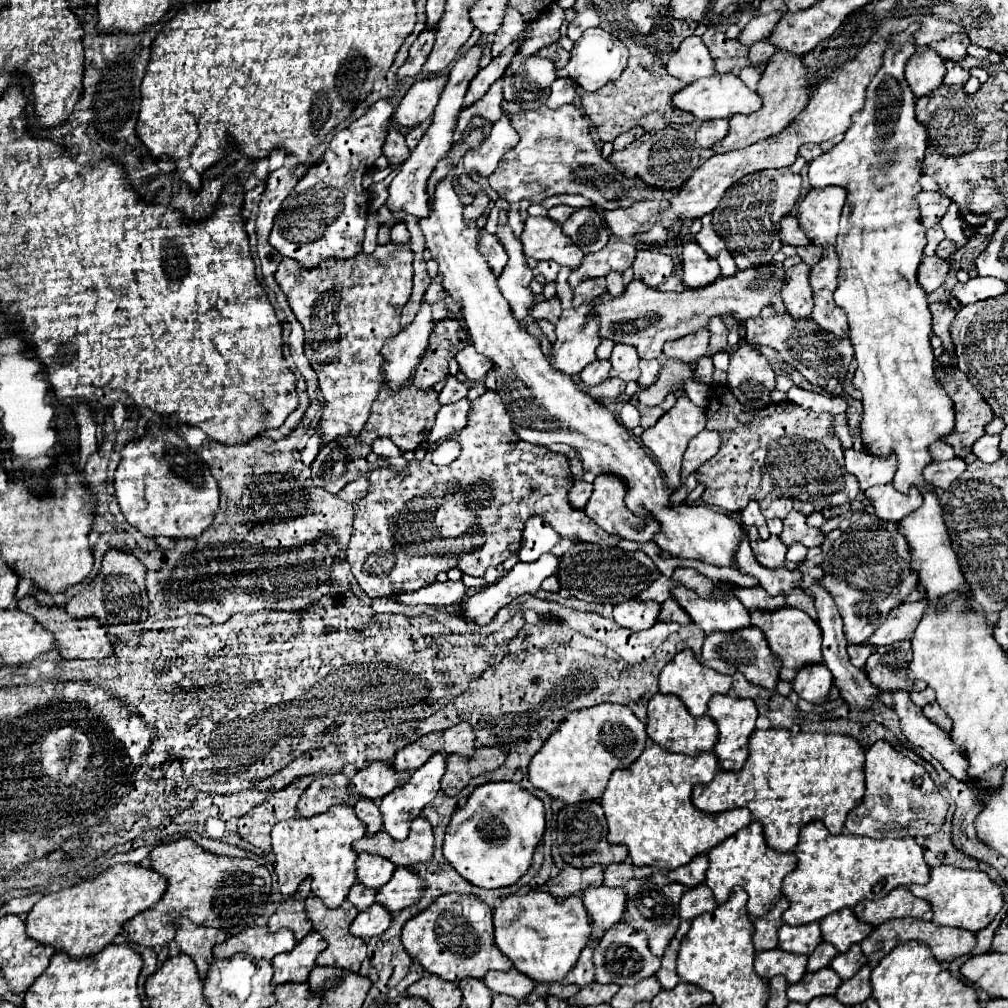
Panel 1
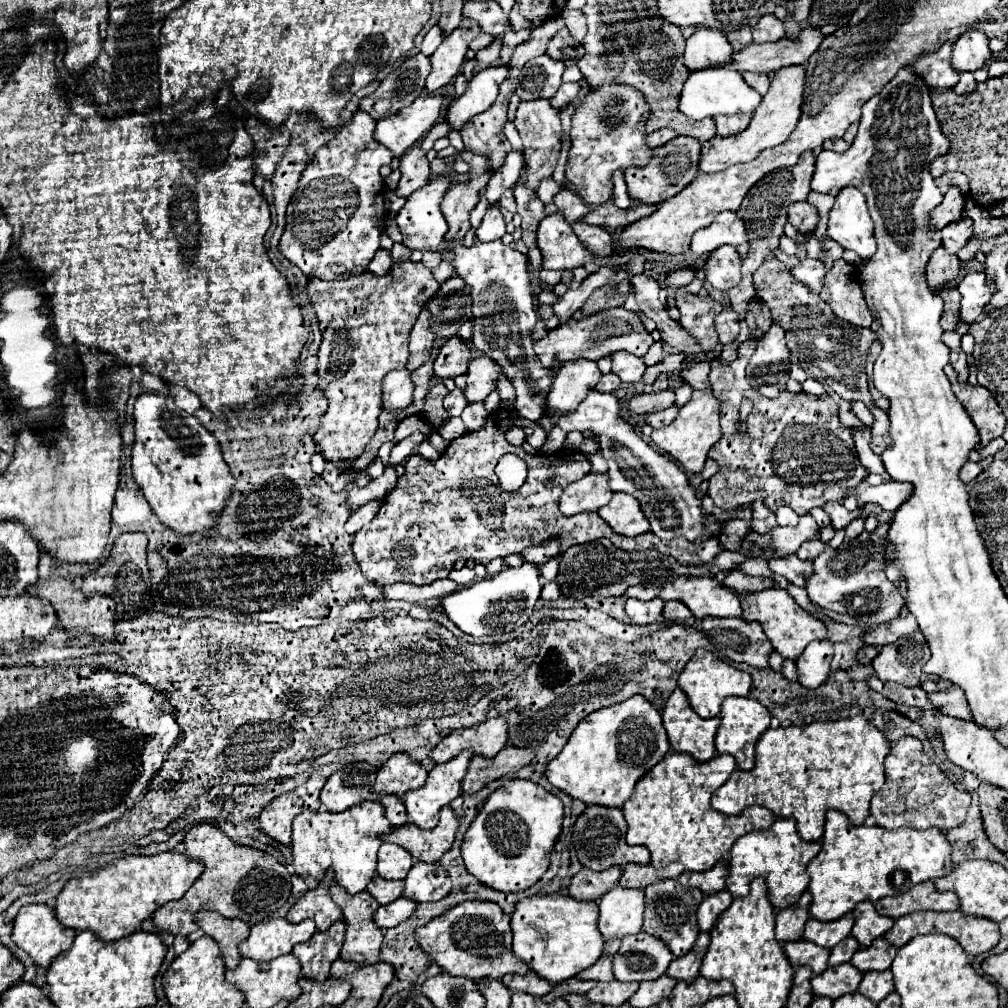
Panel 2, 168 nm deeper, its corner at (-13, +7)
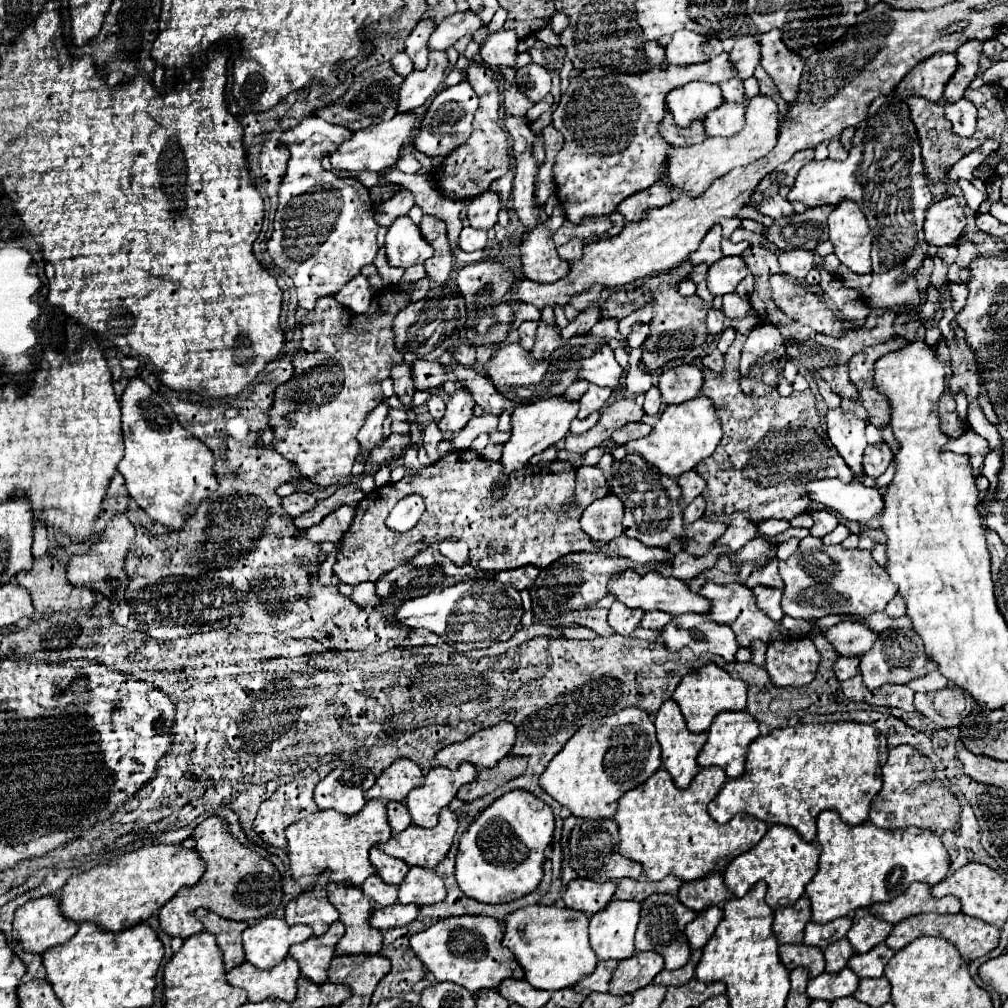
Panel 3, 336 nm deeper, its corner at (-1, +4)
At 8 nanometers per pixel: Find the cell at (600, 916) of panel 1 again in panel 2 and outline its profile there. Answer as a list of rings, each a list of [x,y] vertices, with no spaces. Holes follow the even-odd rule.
[[[612,888],[600,898],[598,928],[604,940],[612,936],[624,938],[642,930],[644,892],[632,888]]]

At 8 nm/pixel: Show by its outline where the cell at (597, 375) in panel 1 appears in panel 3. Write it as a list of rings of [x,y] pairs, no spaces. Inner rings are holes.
[[[590,385],[588,391],[582,395],[580,399],[580,411],[578,411],[578,419],[584,421],[586,417],[590,417],[592,413],[598,413],[606,407],[606,401],[610,399],[612,389],[610,387],[598,387],[598,385]]]

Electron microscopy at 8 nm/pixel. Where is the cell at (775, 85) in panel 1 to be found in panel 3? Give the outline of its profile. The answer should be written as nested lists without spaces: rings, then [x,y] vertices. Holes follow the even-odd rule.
[[[756,95],[746,109],[746,125],[744,129],[734,137],[708,137],[700,145],[690,147],[671,147],[668,150],[667,178],[670,187],[676,187],[684,191],[688,197],[700,197],[714,179],[726,175],[728,171],[736,167],[750,165],[758,161],[760,157],[768,155],[778,137],[778,107],[772,97]]]

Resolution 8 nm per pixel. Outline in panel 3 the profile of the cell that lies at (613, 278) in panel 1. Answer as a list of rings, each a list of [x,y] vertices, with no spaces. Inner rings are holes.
[[[718,349],[714,353],[710,353],[708,357],[702,359],[702,365],[712,369],[714,373],[724,373],[724,353],[720,353]]]

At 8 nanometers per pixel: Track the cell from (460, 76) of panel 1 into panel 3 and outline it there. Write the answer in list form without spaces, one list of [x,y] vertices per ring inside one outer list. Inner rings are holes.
[[[396,219],[386,233],[386,257],[388,265],[408,269],[416,263],[424,263],[432,257],[432,247],[424,241],[418,227],[406,219]]]

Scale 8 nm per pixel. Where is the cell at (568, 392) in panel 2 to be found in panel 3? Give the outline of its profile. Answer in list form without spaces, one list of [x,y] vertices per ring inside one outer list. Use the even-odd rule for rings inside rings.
[[[558,397],[558,399],[542,399],[542,401],[536,401],[536,403],[528,403],[528,405],[518,405],[516,411],[512,413],[512,431],[510,431],[510,439],[508,443],[504,445],[502,449],[502,457],[500,457],[500,463],[502,463],[502,475],[504,479],[496,481],[496,489],[492,491],[492,499],[494,501],[500,501],[504,497],[504,491],[498,489],[498,485],[502,483],[508,483],[508,475],[512,471],[518,471],[522,467],[528,465],[530,457],[534,457],[536,453],[542,453],[544,449],[548,449],[550,445],[558,443],[560,439],[564,439],[570,431],[570,423],[572,419],[576,417],[576,411],[578,411],[578,403],[570,403],[566,401],[564,397]]]

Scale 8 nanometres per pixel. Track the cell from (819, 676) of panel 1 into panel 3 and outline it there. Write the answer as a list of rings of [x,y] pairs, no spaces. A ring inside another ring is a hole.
[[[788,637],[768,643],[764,669],[768,671],[768,677],[776,687],[802,687],[816,677],[818,661],[820,661],[820,653],[816,651],[810,637]]]

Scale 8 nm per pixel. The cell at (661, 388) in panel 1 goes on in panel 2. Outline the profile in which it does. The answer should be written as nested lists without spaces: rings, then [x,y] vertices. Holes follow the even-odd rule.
[[[666,388],[662,392],[632,396],[626,410],[630,414],[650,414],[650,412],[656,412],[656,410],[664,410],[672,404],[674,404],[674,388]]]

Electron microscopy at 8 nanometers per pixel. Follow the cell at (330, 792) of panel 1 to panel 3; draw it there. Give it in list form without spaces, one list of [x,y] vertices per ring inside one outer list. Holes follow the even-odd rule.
[[[346,763],[344,769],[334,769],[316,785],[314,799],[320,809],[336,809],[344,815],[354,815],[366,805],[364,793],[374,783],[376,775],[370,769]]]

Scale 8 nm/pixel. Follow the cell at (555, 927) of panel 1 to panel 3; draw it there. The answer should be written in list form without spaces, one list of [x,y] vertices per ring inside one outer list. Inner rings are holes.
[[[530,905],[514,911],[506,919],[506,933],[502,941],[522,965],[526,981],[544,991],[560,991],[574,987],[584,977],[592,975],[598,959],[588,943],[588,917],[584,913],[556,907],[556,905]]]

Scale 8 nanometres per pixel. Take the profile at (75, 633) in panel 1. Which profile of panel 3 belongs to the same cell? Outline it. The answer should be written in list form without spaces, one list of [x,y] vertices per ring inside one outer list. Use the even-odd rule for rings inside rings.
[[[40,557],[34,559],[34,567],[30,571],[22,571],[16,575],[16,583],[26,587],[34,599],[34,607],[38,613],[48,615],[54,611],[64,611],[64,609],[78,609],[78,611],[90,611],[94,605],[94,593],[88,587],[74,587],[66,579],[66,567],[52,559],[52,557]]]

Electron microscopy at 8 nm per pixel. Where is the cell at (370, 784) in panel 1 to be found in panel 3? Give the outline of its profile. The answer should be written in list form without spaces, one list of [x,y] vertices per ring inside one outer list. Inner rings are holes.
[[[398,759],[376,779],[376,787],[368,791],[368,801],[370,799],[404,801],[408,793],[420,787],[422,783],[424,783],[422,769],[410,759]]]

